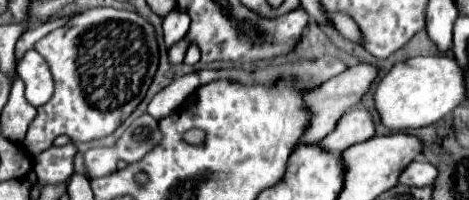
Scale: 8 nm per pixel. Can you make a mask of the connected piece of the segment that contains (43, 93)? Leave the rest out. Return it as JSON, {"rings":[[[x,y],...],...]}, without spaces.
{"rings":[[[35,50],[27,52],[21,58],[19,66],[16,66],[16,73],[25,82],[25,98],[31,106],[39,108],[51,98],[53,94],[51,72],[49,72],[47,62]]]}

